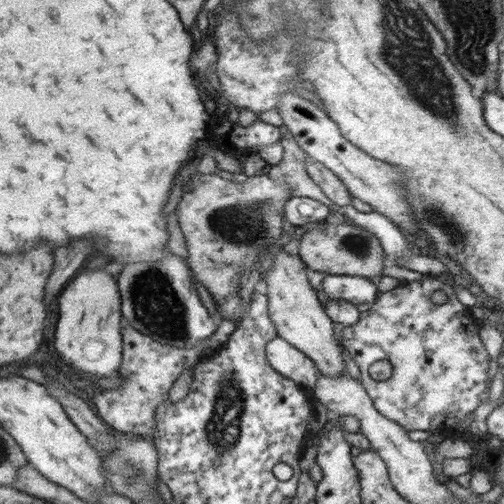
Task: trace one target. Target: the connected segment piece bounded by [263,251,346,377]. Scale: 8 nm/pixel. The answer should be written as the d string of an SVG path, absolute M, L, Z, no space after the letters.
M283 251L274 255L274 262L270 264L270 268L265 271L266 275L263 276L263 280L266 282L266 298L264 300L268 300L267 307L270 320L274 323L277 336L294 345L294 348L311 358L319 373L329 377L346 375L346 361L342 357L342 347L338 345L338 341L334 337L334 322L326 314L320 300L318 300L316 291L310 285L307 270L307 266L298 255L288 254L288 252Z

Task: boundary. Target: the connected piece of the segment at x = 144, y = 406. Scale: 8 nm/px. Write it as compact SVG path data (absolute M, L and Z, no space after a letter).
M224 318L210 336L192 348L178 348L169 344L160 344L150 336L138 332L134 327L123 326L122 366L118 370L122 384L118 388L103 389L98 387L93 397L98 416L116 430L131 437L144 437L151 440L155 428L157 406L169 398L168 390L184 369L194 368L196 362L207 348L216 349L222 346L235 331L238 321Z

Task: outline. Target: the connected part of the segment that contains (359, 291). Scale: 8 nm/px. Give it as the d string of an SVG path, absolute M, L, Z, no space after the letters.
M326 275L321 286L327 299L342 299L356 306L362 303L372 304L380 294L377 285L361 276Z

